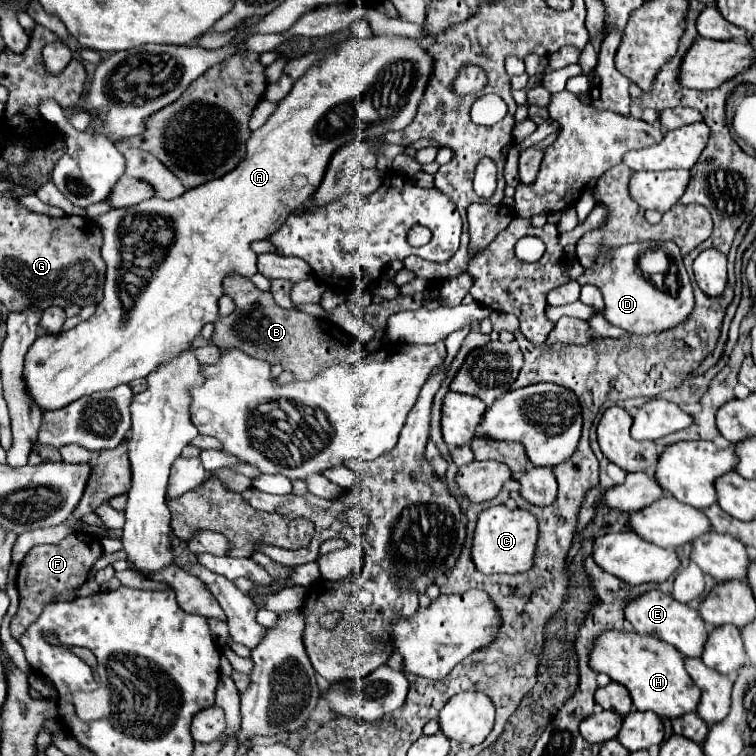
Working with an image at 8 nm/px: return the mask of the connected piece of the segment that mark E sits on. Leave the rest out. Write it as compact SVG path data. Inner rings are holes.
M651 590L635 598L633 602L627 604L627 622L635 628L635 632L655 636L663 642L669 642L689 658L701 658L703 654L703 648L707 642L707 628L705 628L703 618L699 618L697 610L683 606L681 602L675 602L675 598L671 598L669 594Z

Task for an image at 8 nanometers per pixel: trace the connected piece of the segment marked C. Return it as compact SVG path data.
M491 506L481 512L477 520L477 530L473 538L473 562L483 574L519 574L533 566L533 556L537 548L539 524L529 510Z

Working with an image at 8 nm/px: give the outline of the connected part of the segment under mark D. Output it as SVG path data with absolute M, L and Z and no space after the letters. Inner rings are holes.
M641 242L641 244L621 246L619 250L601 250L599 262L595 262L593 268L585 270L581 274L581 278L577 278L577 282L579 284L595 284L603 292L605 320L609 324L619 326L619 328L627 330L629 334L637 334L637 336L659 334L659 332L665 332L665 330L671 330L671 328L683 324L695 306L691 282L689 282L685 268L683 268L683 258L679 254L679 248L671 242ZM657 248L661 248L679 268L679 278L677 278L679 292L677 294L669 294L669 292L655 288L655 284L651 284L639 272L639 258L647 250L657 250Z

